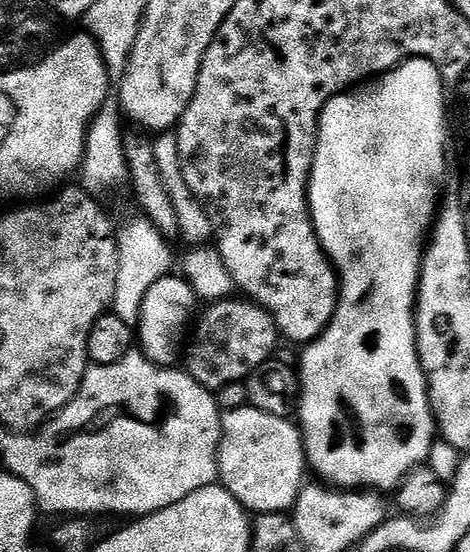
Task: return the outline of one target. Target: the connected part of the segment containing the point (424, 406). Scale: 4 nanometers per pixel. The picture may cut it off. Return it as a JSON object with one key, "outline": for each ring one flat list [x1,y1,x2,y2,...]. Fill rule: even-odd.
{"outline":[[414,57,397,64,396,68,383,74,375,83,365,84,363,87,353,88,346,93,339,93,337,97,332,97,326,103,326,107,320,112,320,133,316,136,316,152,312,154,312,175,308,179,308,212,310,214,311,224,314,226,316,238,324,247,324,252,328,254,340,279,340,303,336,306,336,314,332,317,330,324,324,329,323,335,317,337,315,341,307,342,303,346,304,358,298,364,300,374,300,408,298,410,298,425,304,436,304,449,307,453,307,464,312,469,316,468,321,473,325,482,331,483,336,487,346,489,370,489,373,491,391,491,399,490,400,484,404,482,405,477,412,473,417,467,423,466,429,460,432,444,438,440,438,430,436,427,436,416,432,413,432,400,428,398,428,377,424,373,424,368,420,362,420,354,416,347,416,299,420,287,420,270,424,263,424,254,426,252,426,242,430,237,430,230,438,217,438,206,442,201,442,189,440,193,440,184,444,181,444,168,449,168,450,161,444,158,444,141,446,145,446,94,444,92,444,82,440,79,440,73,436,69,433,61,426,57]]}

